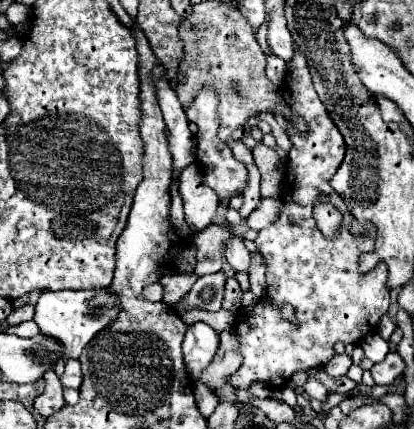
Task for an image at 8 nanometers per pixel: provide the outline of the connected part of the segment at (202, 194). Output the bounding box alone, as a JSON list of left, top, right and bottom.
[180,163,218,231]

